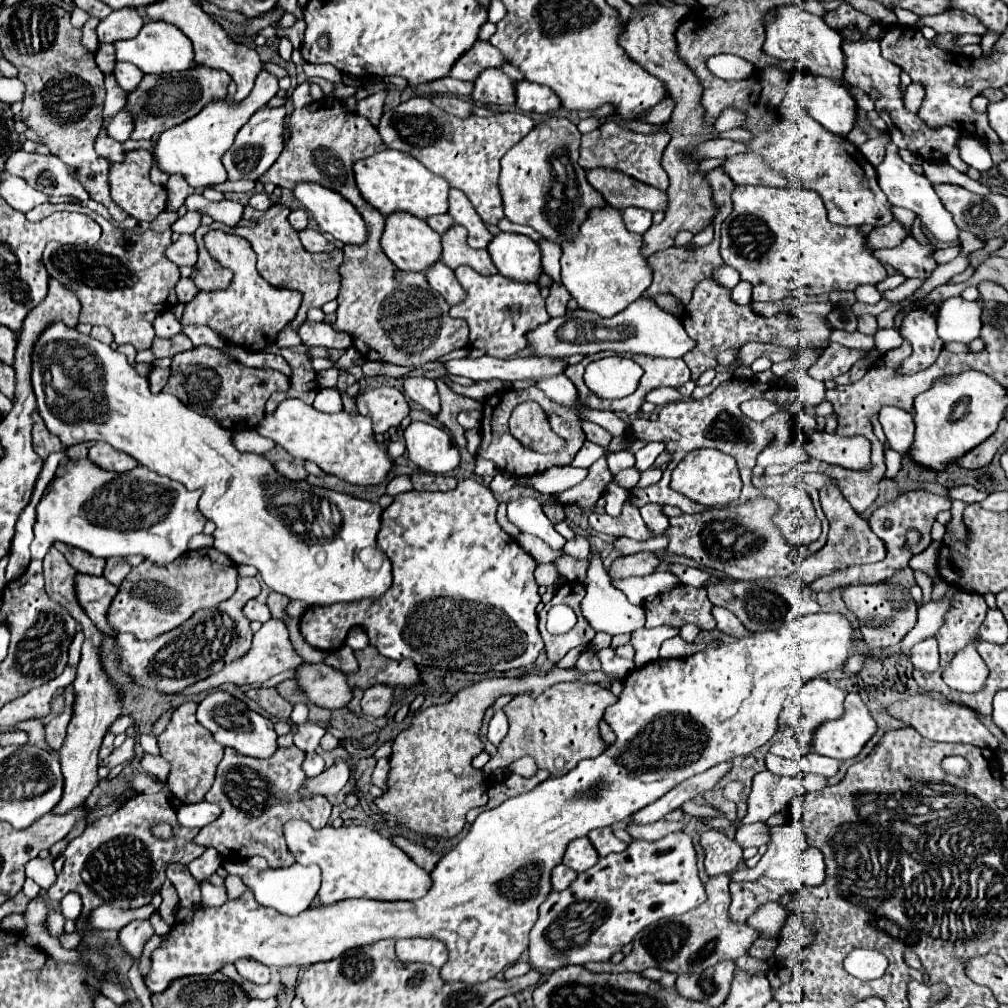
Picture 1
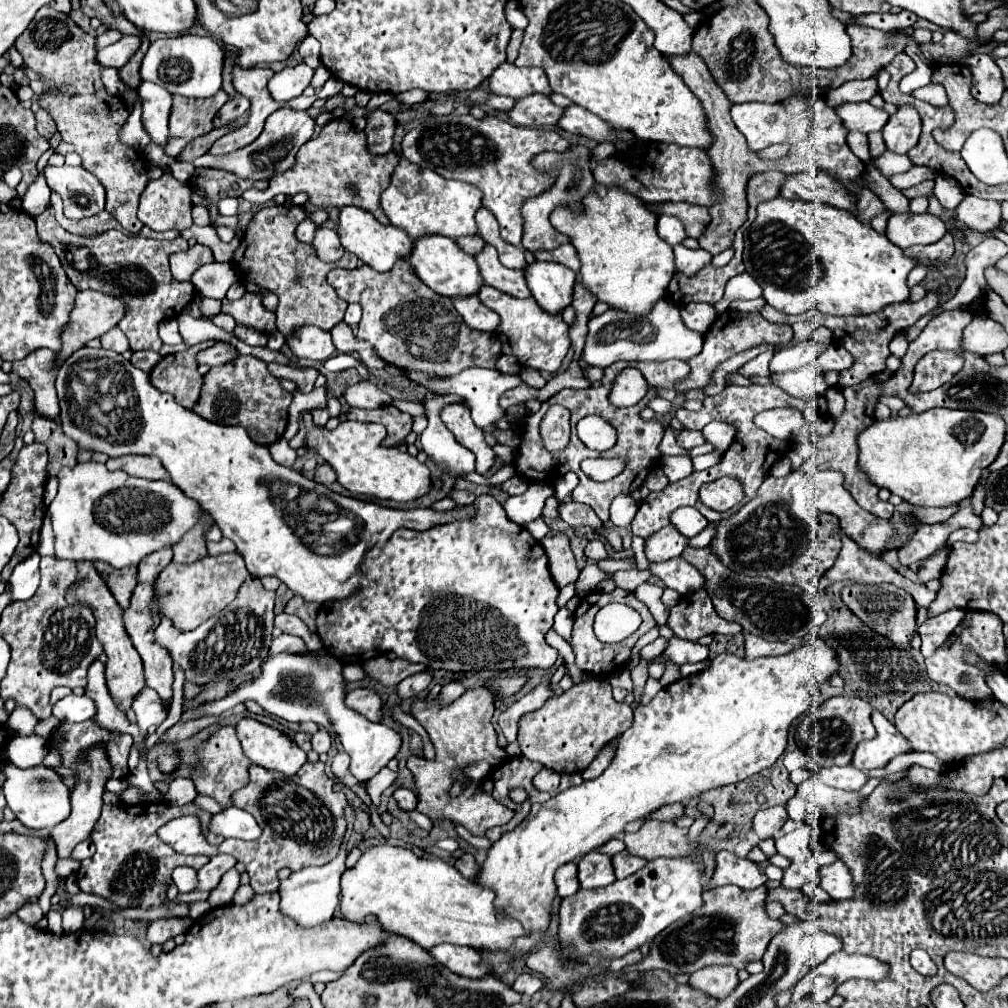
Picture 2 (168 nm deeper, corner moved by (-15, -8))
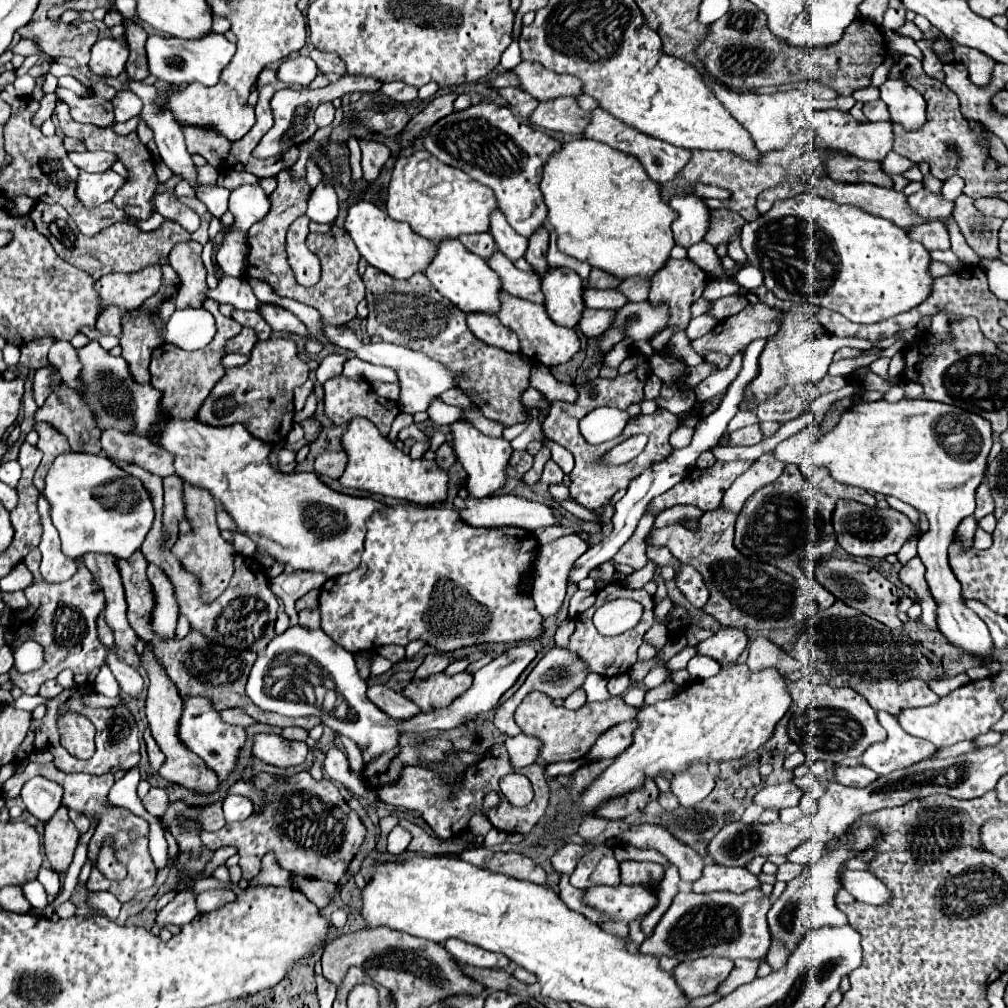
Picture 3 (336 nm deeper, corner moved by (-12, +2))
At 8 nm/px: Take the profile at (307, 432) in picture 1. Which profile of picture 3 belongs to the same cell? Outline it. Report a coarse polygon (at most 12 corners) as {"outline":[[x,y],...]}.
{"outline":[[364,417],[340,437],[340,483],[422,505],[442,501],[448,473],[412,459]]}

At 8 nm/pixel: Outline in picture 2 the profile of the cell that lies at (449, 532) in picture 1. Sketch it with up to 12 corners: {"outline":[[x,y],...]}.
{"outline":[[491,495],[397,529],[317,635],[343,663],[547,669],[559,589]]}

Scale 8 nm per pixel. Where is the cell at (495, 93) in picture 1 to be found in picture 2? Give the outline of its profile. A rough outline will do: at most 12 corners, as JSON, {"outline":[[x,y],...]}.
{"outline":[[547,95],[519,99],[507,115],[521,127],[557,127],[563,109]]}

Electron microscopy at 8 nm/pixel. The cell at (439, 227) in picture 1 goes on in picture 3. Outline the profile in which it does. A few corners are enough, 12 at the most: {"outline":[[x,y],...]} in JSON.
{"outline":[[490,233],[460,235],[468,251],[482,259],[492,255],[496,243]]}

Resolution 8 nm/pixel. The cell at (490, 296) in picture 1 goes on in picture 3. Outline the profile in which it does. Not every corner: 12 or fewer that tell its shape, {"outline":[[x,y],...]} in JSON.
{"outline":[[500,291],[496,317],[520,353],[546,367],[580,349],[576,331],[544,307]]}

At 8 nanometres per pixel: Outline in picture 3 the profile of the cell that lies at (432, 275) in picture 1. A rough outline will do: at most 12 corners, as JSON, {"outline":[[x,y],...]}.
{"outline":[[466,313],[470,331],[488,345],[518,353],[518,337],[496,315]]}

